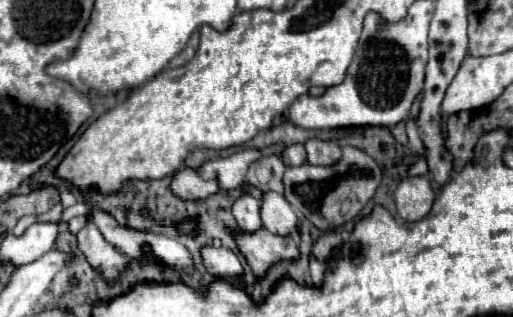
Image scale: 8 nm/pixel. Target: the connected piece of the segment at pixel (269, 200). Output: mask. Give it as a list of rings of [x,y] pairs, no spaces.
[[[265,193],[261,199],[261,221],[263,227],[275,235],[291,235],[299,231],[299,219],[291,205],[279,193]]]

